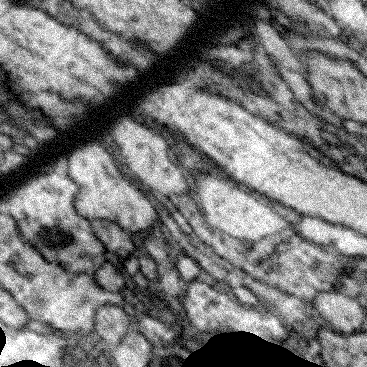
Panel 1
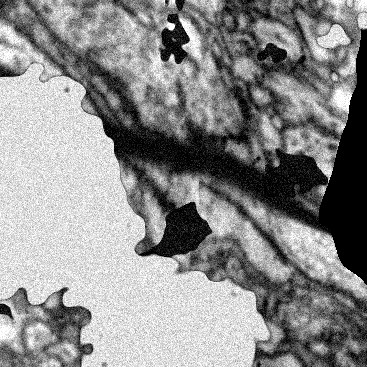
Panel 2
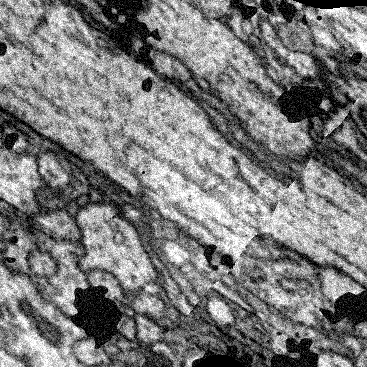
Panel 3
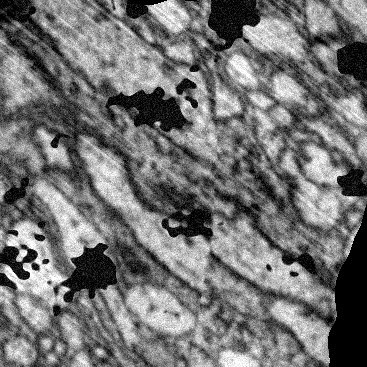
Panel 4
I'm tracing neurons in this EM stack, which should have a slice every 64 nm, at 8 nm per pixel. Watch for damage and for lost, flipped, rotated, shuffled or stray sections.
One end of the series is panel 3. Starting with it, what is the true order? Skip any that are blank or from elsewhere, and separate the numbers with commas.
3, 2, 1, 4

